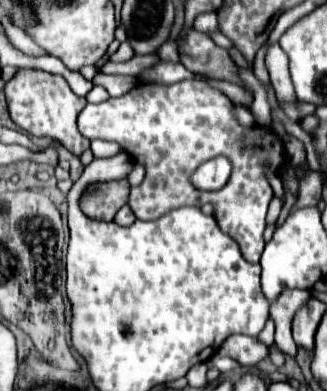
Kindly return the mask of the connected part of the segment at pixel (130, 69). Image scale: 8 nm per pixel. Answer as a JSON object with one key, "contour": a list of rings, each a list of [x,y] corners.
{"contour":[[[135,54],[127,62],[109,62],[103,66],[105,74],[125,74],[125,76],[137,76],[141,70],[157,64],[157,56],[139,56]]]}

